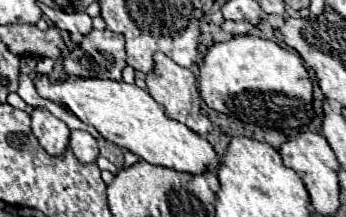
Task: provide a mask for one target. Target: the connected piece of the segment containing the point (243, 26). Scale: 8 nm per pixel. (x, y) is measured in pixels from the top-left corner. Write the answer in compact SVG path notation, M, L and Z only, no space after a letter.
M225 20L225 22L221 24L221 30L225 30L225 32L231 34L231 36L241 36L241 34L251 32L253 26L247 24L247 22L231 22L231 20Z

